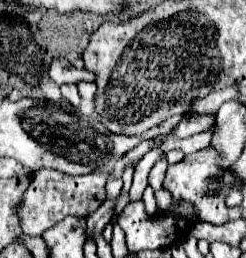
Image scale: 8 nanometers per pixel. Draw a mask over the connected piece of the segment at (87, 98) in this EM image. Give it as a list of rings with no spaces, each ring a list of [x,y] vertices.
[[[80,83],[78,85],[78,91],[80,91],[80,97],[82,97],[82,105],[80,105],[80,111],[86,113],[86,111],[94,111],[94,97],[96,97],[96,85],[94,83]]]

